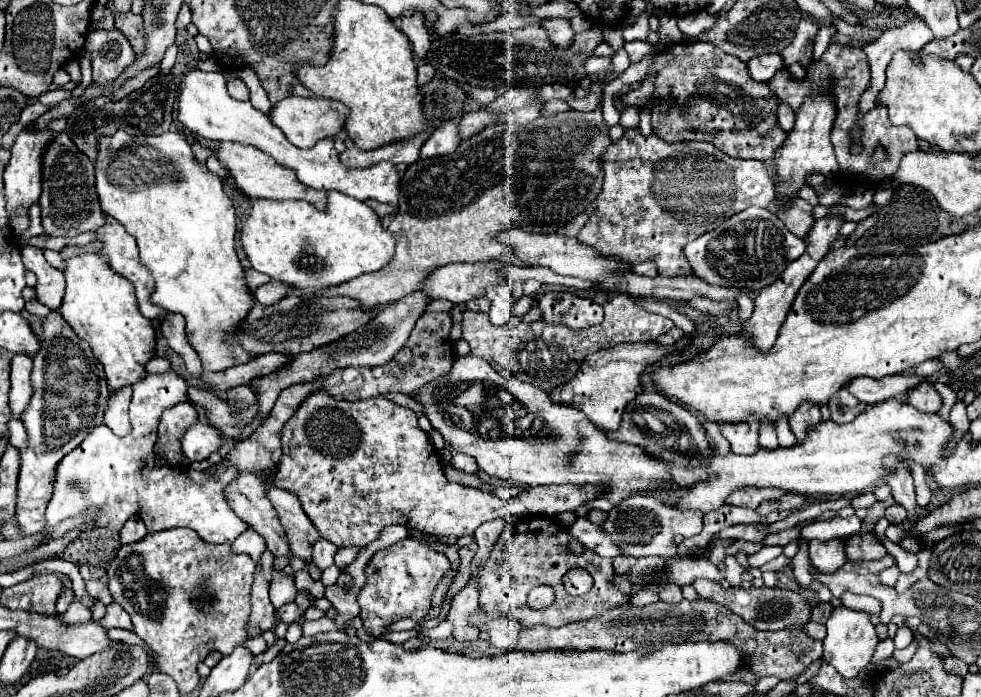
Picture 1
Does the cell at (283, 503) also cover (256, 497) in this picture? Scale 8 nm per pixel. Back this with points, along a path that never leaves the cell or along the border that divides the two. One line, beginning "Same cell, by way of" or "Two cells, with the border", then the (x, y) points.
Two cells, with the border (267, 490), (267, 496), (274, 509), (278, 512), (280, 523), (285, 529), (293, 556)

